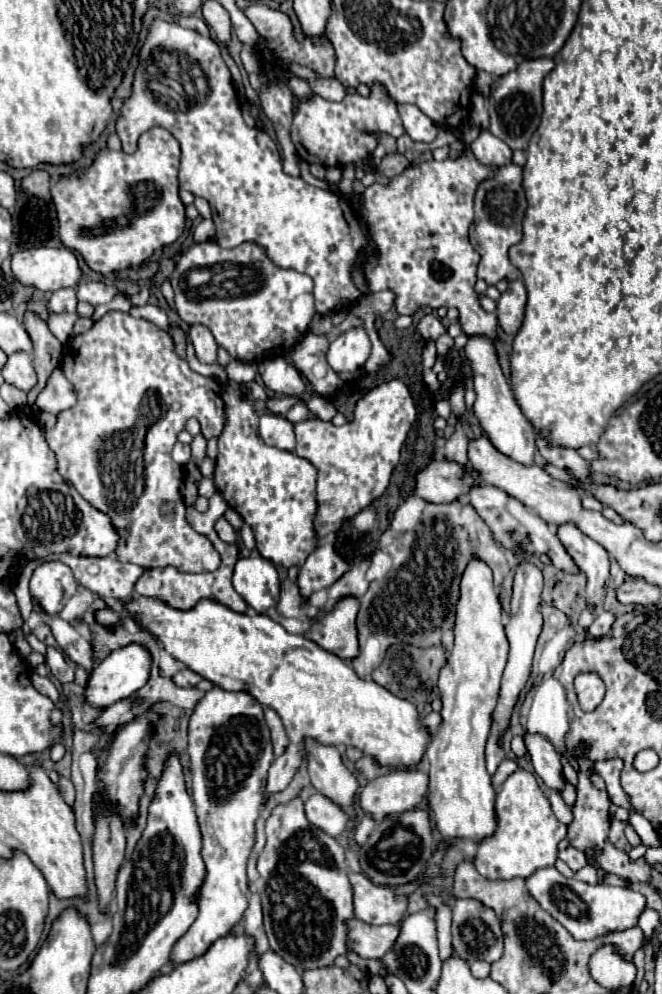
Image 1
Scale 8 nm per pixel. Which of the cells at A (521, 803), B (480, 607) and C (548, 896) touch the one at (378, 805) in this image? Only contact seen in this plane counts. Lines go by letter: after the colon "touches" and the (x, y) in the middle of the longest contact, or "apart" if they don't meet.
A: apart
B: touches (427, 787)
C: apart

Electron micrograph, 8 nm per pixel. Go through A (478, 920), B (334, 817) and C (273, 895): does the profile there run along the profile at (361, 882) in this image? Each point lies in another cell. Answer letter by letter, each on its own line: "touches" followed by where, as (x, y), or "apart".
A: apart
B: apart
C: touches (352, 893)

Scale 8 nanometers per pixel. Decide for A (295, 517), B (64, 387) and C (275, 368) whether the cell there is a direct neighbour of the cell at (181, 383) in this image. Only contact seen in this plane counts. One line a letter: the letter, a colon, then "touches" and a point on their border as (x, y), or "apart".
A: touches (224, 411)
B: touches (74, 391)
C: apart

